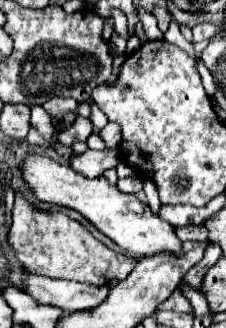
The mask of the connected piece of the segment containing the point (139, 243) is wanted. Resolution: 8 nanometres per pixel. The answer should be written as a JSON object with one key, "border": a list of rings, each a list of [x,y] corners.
{"border":[[[28,156],[22,164],[24,180],[30,184],[38,200],[62,204],[74,208],[84,218],[88,218],[102,234],[114,240],[120,248],[136,256],[154,256],[154,254],[174,254],[182,256],[182,240],[176,236],[176,228],[164,222],[158,214],[150,210],[136,194],[124,194],[112,186],[104,176],[86,178],[74,172],[70,166],[64,166],[48,156]]]}

